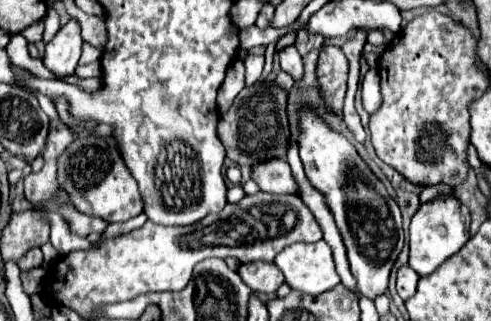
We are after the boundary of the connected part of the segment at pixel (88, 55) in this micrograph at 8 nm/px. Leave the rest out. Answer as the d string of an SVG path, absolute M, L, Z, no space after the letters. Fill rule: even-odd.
M82 43L82 57L80 57L80 65L86 65L86 63L92 63L92 61L100 61L102 57L102 51L92 47L90 43Z

